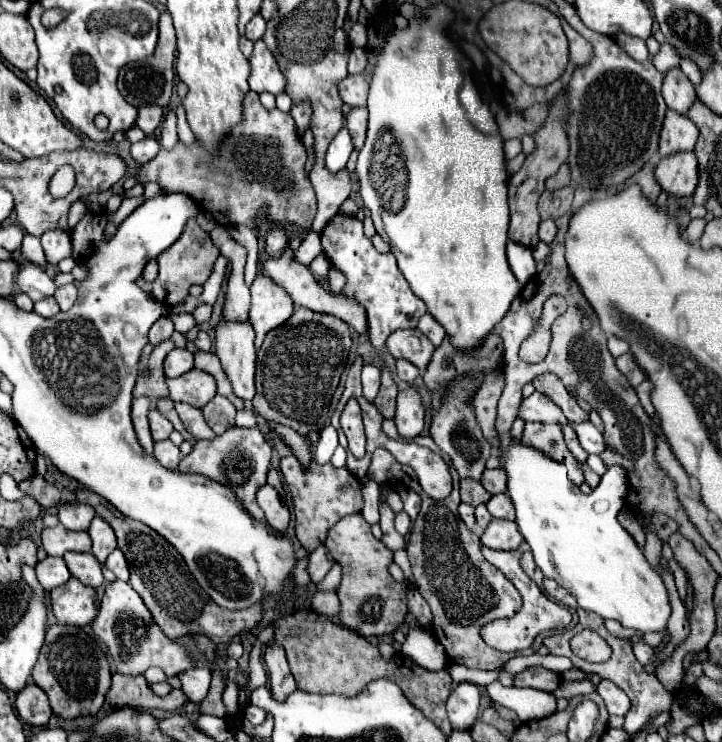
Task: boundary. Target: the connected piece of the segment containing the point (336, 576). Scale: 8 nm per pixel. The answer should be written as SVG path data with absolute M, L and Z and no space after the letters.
M336 563L330 571L328 571L328 575L326 575L326 579L322 579L318 585L316 585L316 589L318 591L336 591L338 589L338 585L340 585L340 565Z

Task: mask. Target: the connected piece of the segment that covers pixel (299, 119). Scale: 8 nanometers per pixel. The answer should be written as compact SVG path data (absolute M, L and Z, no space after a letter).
M302 103L302 105L292 105L292 117L296 121L296 127L298 127L298 133L304 133L304 129L308 127L310 123L310 105L308 103Z

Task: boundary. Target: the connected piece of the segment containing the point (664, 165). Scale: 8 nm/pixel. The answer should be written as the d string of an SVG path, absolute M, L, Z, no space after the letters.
M678 151L674 155L668 155L656 165L654 175L666 193L678 197L692 195L698 183L696 155L692 151Z

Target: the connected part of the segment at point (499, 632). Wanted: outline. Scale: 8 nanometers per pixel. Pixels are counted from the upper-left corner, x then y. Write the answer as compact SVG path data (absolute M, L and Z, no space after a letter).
M482 547L482 555L484 555L484 559L488 559L488 563L494 563L494 567L500 569L500 571L506 575L506 579L508 579L508 581L520 591L520 595L522 595L522 609L520 609L516 615L512 615L512 617L508 617L508 619L496 619L496 621L486 623L484 627L480 627L480 635L482 635L482 639L486 641L486 645L490 645L490 647L494 647L494 649L498 649L498 651L514 653L514 651L528 649L528 647L532 645L534 637L536 637L540 631L568 629L568 625L570 625L570 621L572 621L572 613L570 613L564 605L560 605L560 603L548 599L548 597L536 587L536 583L532 583L532 579L520 569L520 563L518 563L518 561L520 561L520 555L522 555L520 549L516 549L516 551L494 551L494 549Z

